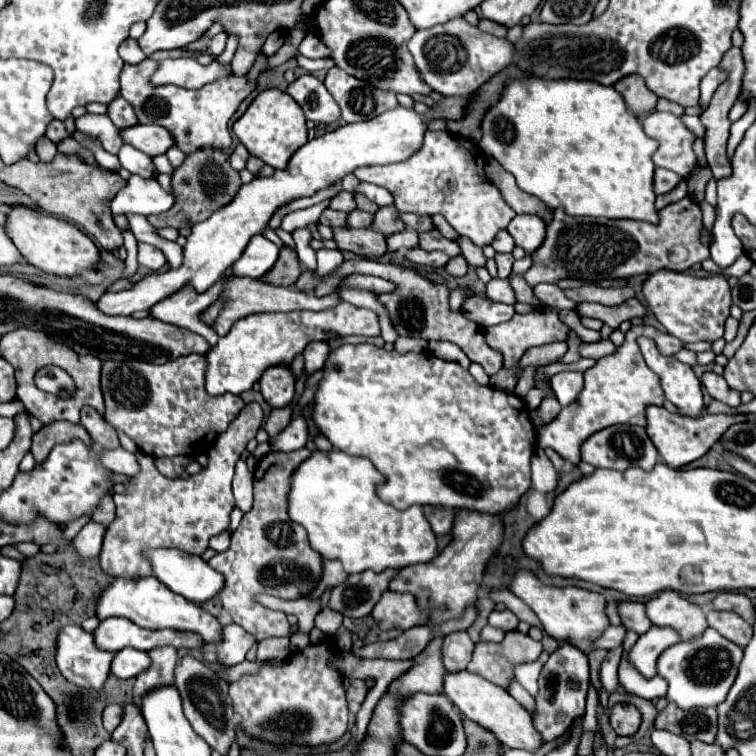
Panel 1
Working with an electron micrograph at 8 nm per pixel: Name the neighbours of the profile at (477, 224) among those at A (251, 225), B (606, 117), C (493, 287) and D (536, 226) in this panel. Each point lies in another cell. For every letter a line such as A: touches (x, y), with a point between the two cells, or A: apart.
A: touches (394, 162)
B: touches (481, 150)
C: apart
D: touches (510, 220)

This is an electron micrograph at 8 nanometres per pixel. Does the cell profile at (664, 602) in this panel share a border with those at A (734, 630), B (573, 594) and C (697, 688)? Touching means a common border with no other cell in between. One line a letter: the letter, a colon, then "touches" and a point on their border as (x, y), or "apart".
A: touches (706, 619)
B: apart
C: touches (694, 637)

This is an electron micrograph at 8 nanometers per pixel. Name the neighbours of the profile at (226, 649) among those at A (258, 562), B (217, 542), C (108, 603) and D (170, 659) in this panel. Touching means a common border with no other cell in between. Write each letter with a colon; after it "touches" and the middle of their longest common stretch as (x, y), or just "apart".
A: touches (244, 629)
B: apart
C: touches (221, 636)
D: apart

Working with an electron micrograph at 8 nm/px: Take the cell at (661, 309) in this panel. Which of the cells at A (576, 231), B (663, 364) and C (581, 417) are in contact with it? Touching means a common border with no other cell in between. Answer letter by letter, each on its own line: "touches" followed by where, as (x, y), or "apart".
A: touches (669, 268)
B: apart
C: touches (674, 336)

